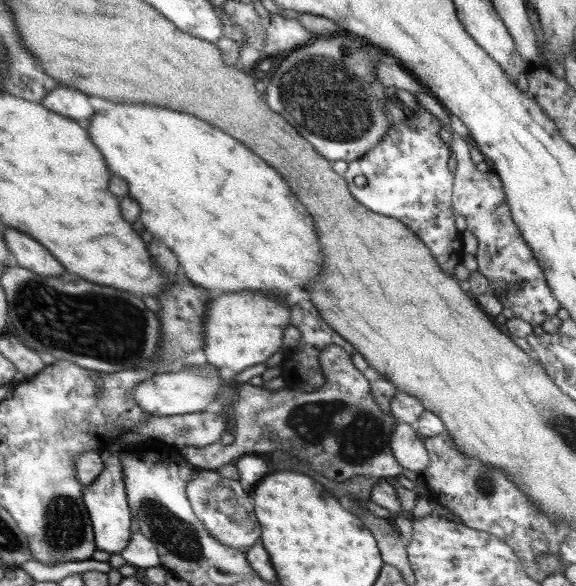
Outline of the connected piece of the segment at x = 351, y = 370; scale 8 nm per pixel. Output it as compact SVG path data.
M328 345L319 352L318 362L324 382L315 391L270 390L263 385L242 384L226 422L234 434L233 443L223 445L216 441L205 447L182 447L178 450L179 455L195 470L217 470L233 464L242 454L284 449L335 483L341 483L351 475L371 479L401 475L403 469L389 445L396 419L390 411L381 411L375 403L367 379L355 369L350 355L341 346Z

